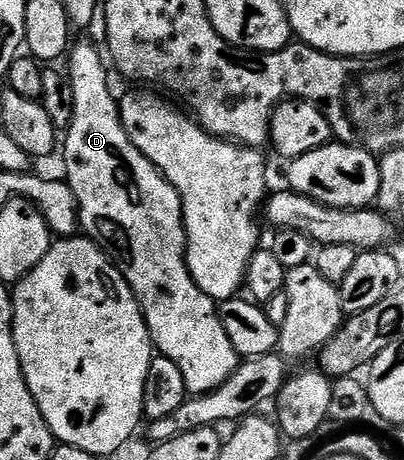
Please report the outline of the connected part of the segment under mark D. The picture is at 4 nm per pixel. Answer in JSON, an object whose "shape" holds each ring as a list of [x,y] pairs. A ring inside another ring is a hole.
{"shape":[[[83,42],[72,45],[69,50],[69,59],[71,58],[71,70],[69,69],[69,77],[71,87],[73,88],[73,118],[71,123],[65,127],[67,139],[62,139],[61,154],[63,150],[63,166],[67,169],[65,180],[71,186],[73,196],[79,205],[79,225],[82,233],[86,237],[92,239],[96,246],[115,263],[115,266],[122,272],[123,279],[129,284],[129,288],[135,294],[135,299],[139,302],[139,310],[143,314],[143,318],[147,321],[147,327],[151,333],[151,345],[162,357],[173,360],[173,364],[177,364],[177,368],[181,368],[181,376],[185,380],[185,388],[188,395],[208,394],[213,392],[213,388],[221,388],[221,384],[225,384],[225,380],[229,380],[229,376],[233,376],[233,372],[238,368],[241,361],[239,353],[233,348],[233,344],[229,344],[229,336],[225,336],[225,328],[221,328],[221,320],[219,319],[219,307],[217,303],[205,292],[201,292],[201,288],[197,288],[197,284],[193,280],[193,276],[187,267],[187,233],[185,232],[185,224],[183,223],[183,205],[179,199],[179,193],[170,186],[163,178],[163,174],[151,163],[145,155],[135,147],[133,140],[129,140],[129,136],[125,132],[125,124],[121,120],[121,112],[119,111],[119,102],[117,98],[111,95],[111,86],[107,83],[107,74],[103,71],[104,55],[95,46]]]}

